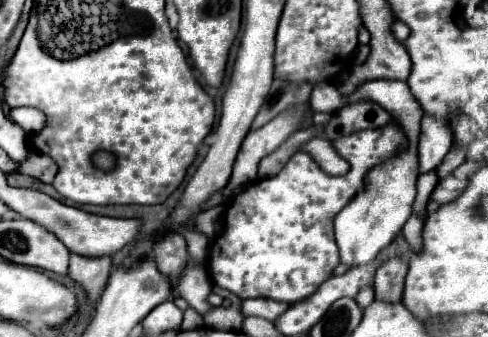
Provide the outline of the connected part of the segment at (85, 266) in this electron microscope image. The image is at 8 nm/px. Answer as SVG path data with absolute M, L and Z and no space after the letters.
M72 253L68 271L70 277L86 289L90 299L98 299L110 275L110 257L84 257Z

